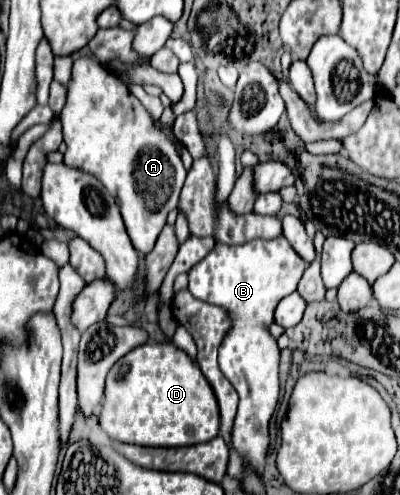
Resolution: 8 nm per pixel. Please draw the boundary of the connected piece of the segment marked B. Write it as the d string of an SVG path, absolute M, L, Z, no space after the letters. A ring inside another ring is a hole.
M284 236L264 240L256 238L250 240L242 246L226 246L226 244L216 244L214 250L194 264L188 270L188 290L192 292L194 298L200 298L208 304L216 304L228 312L230 328L220 344L218 350L218 364L222 374L230 380L230 384L236 388L240 402L238 402L238 412L234 418L232 426L232 448L240 454L244 464L252 468L252 472L262 472L264 462L266 462L266 452L270 446L270 418L278 406L278 396L280 396L280 380L278 380L278 364L280 364L280 348L272 334L268 332L272 320L274 320L274 310L278 302L288 296L290 292L296 290L298 280L304 272L308 262L302 262L300 256L290 250L290 244L284 240Z

